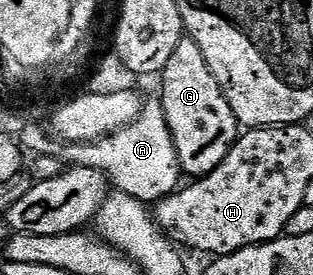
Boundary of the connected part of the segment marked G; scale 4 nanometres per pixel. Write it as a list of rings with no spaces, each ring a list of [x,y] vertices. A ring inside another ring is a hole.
[[[185,36],[180,40],[164,67],[162,79],[164,112],[180,160],[180,171],[188,178],[208,176],[236,145],[238,125],[234,110],[230,110],[230,102],[226,102],[223,90],[192,37]]]

